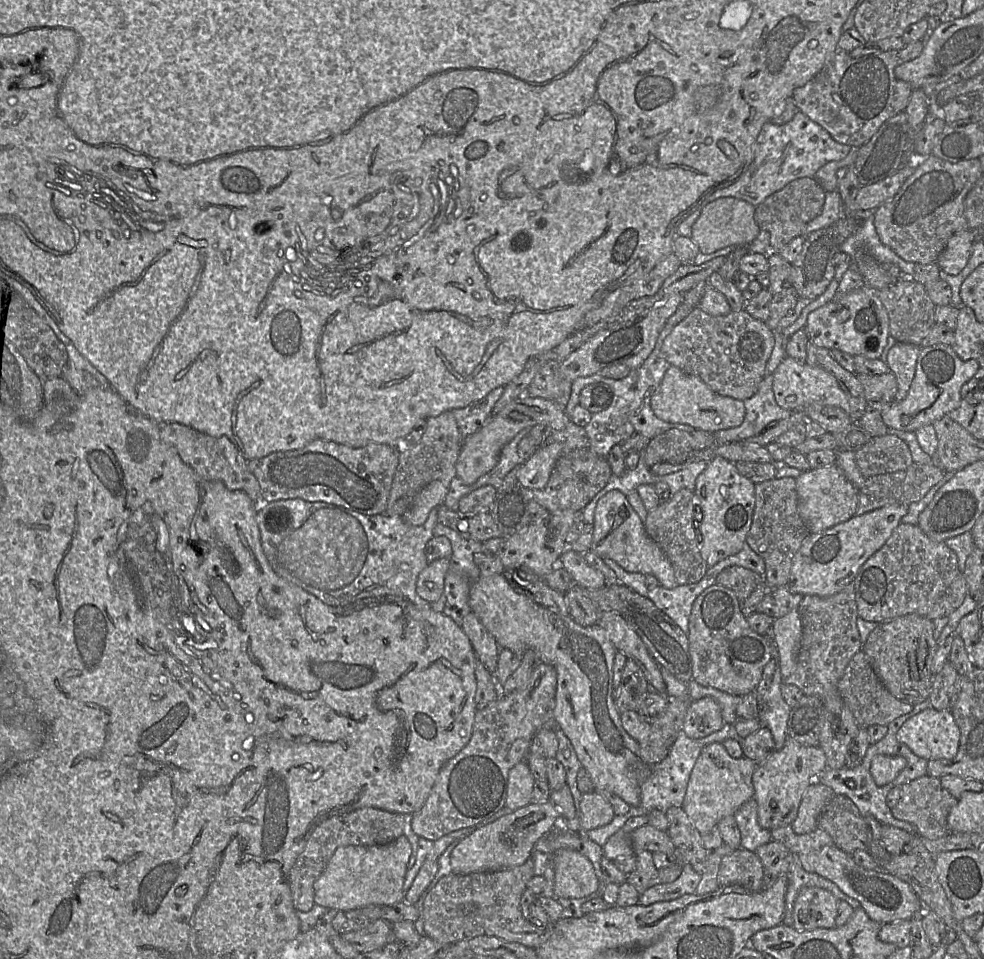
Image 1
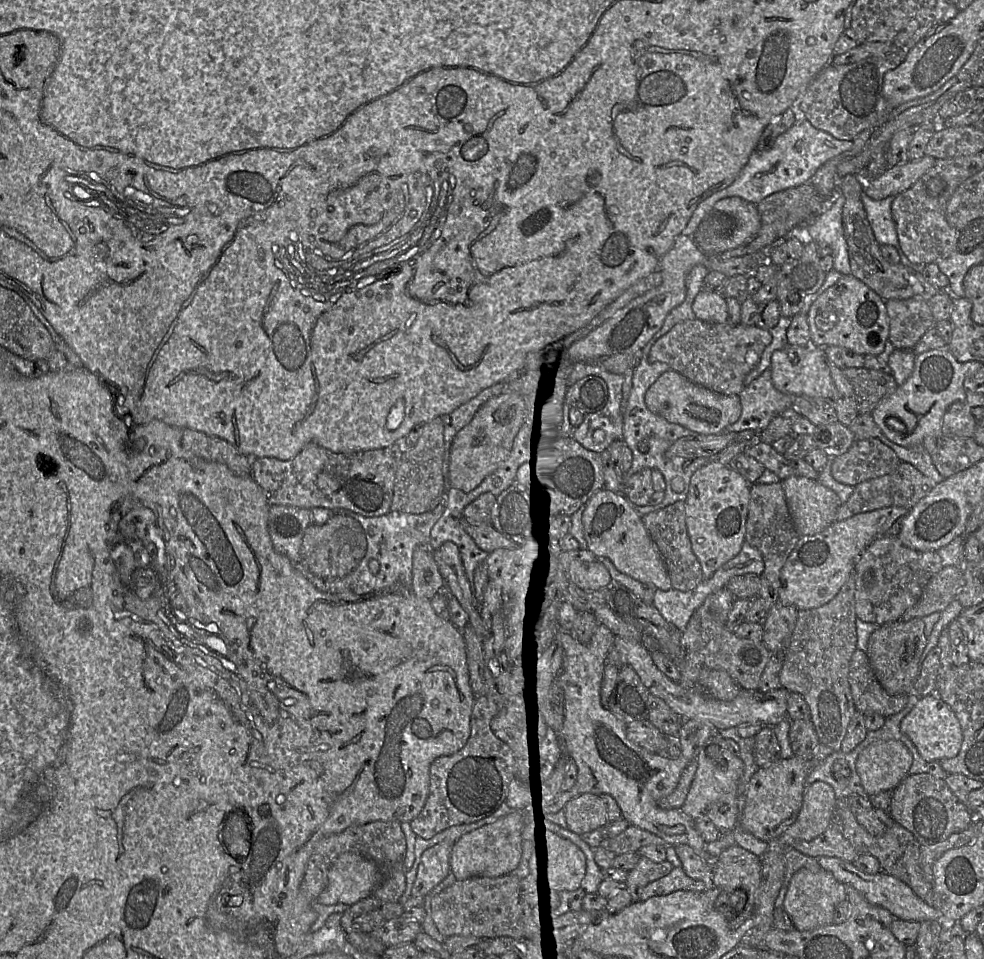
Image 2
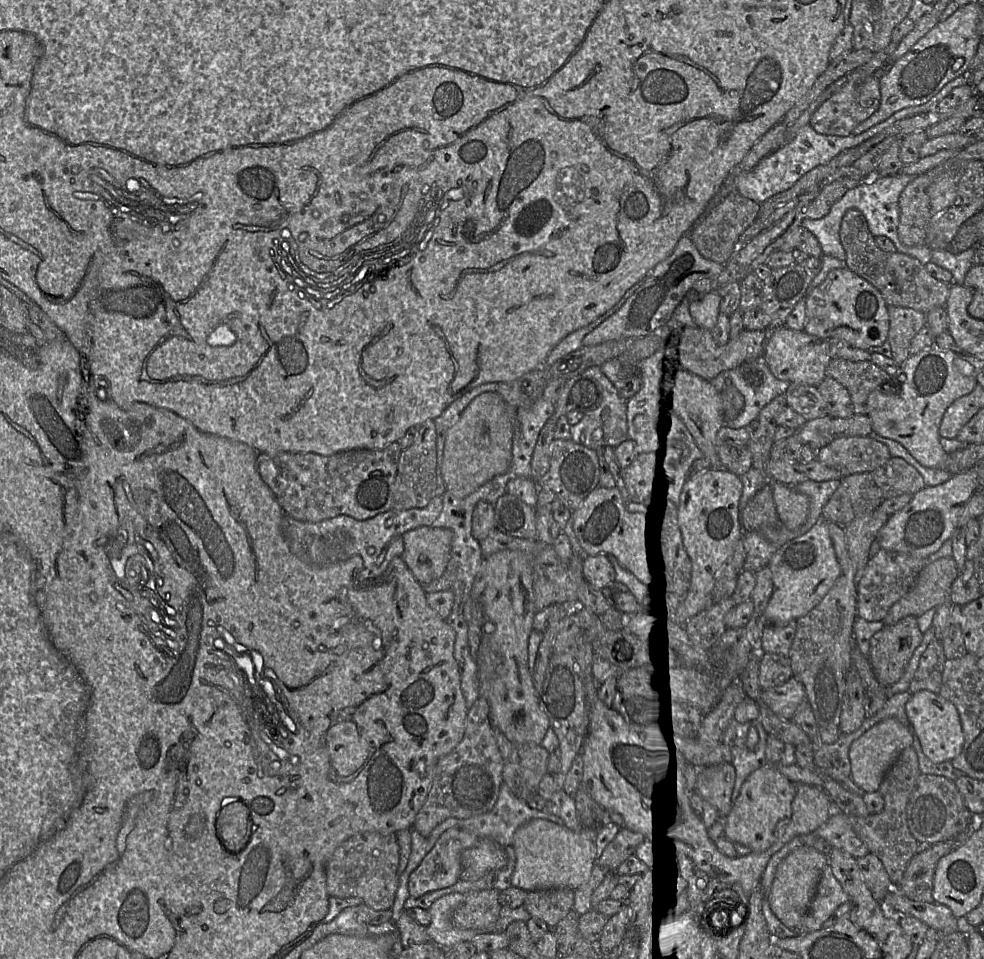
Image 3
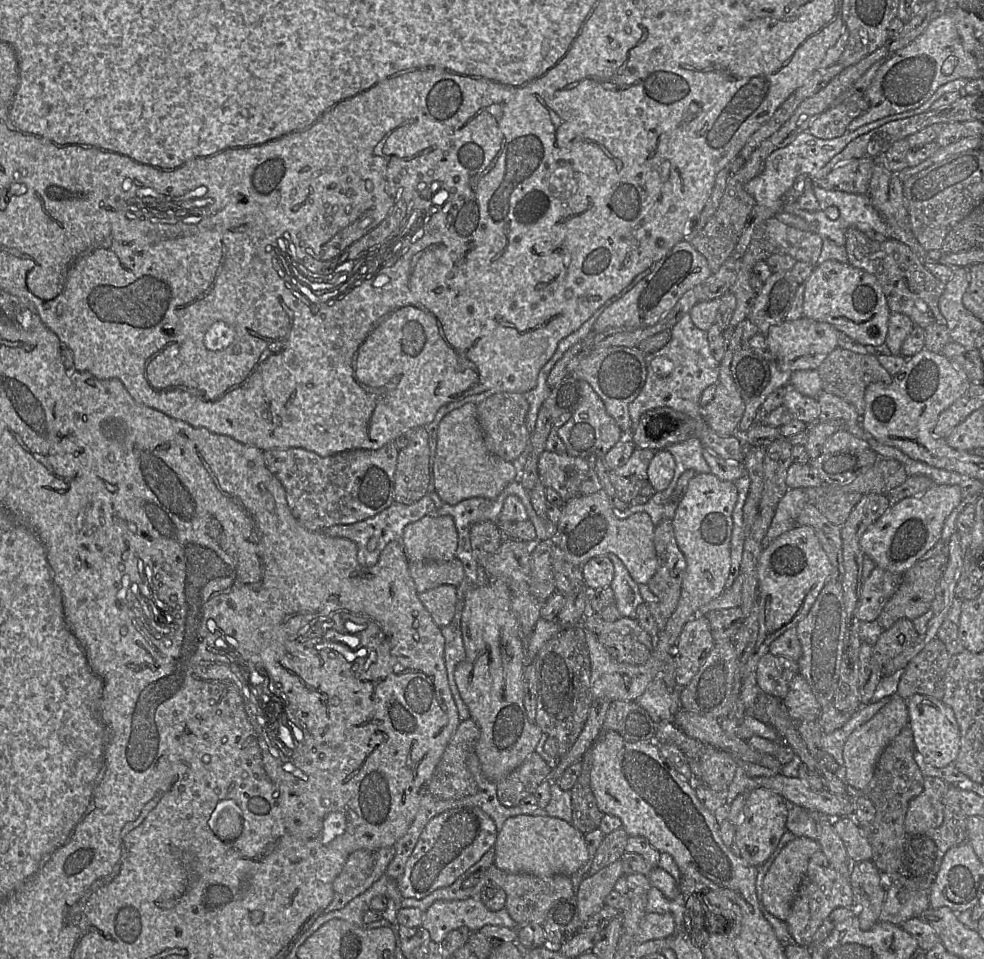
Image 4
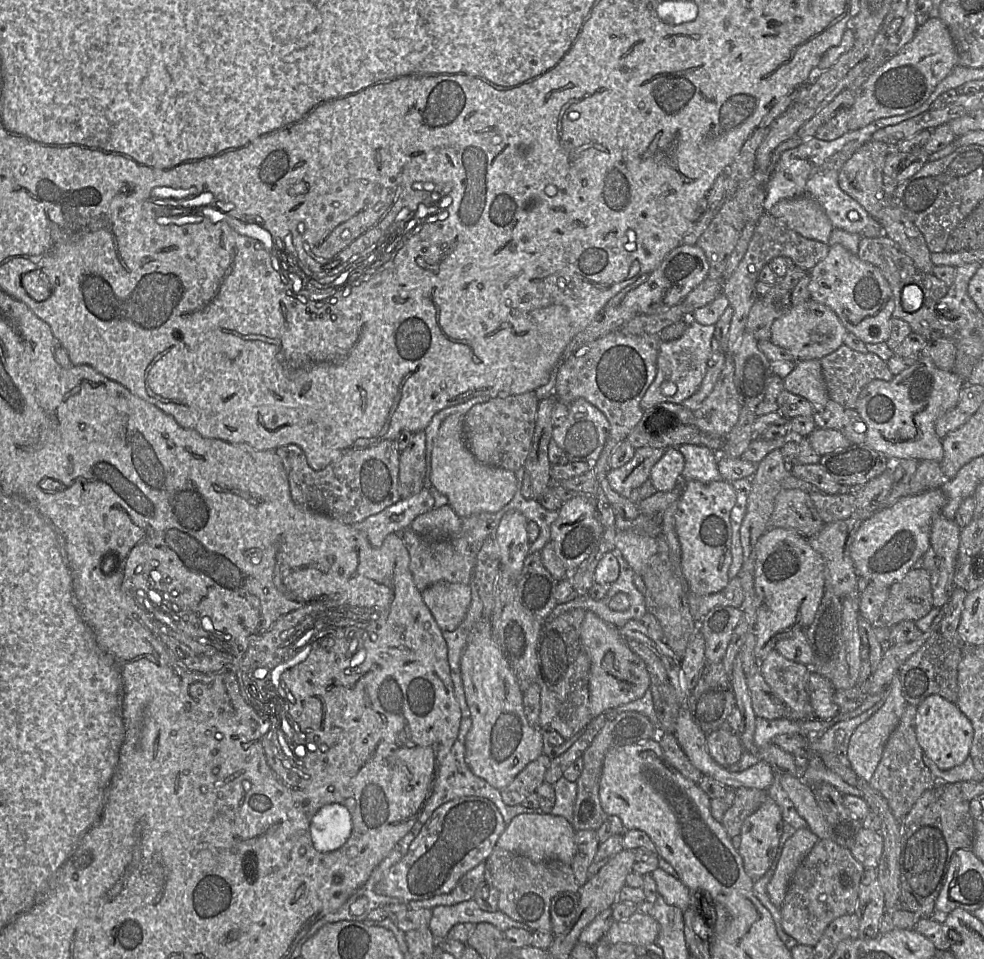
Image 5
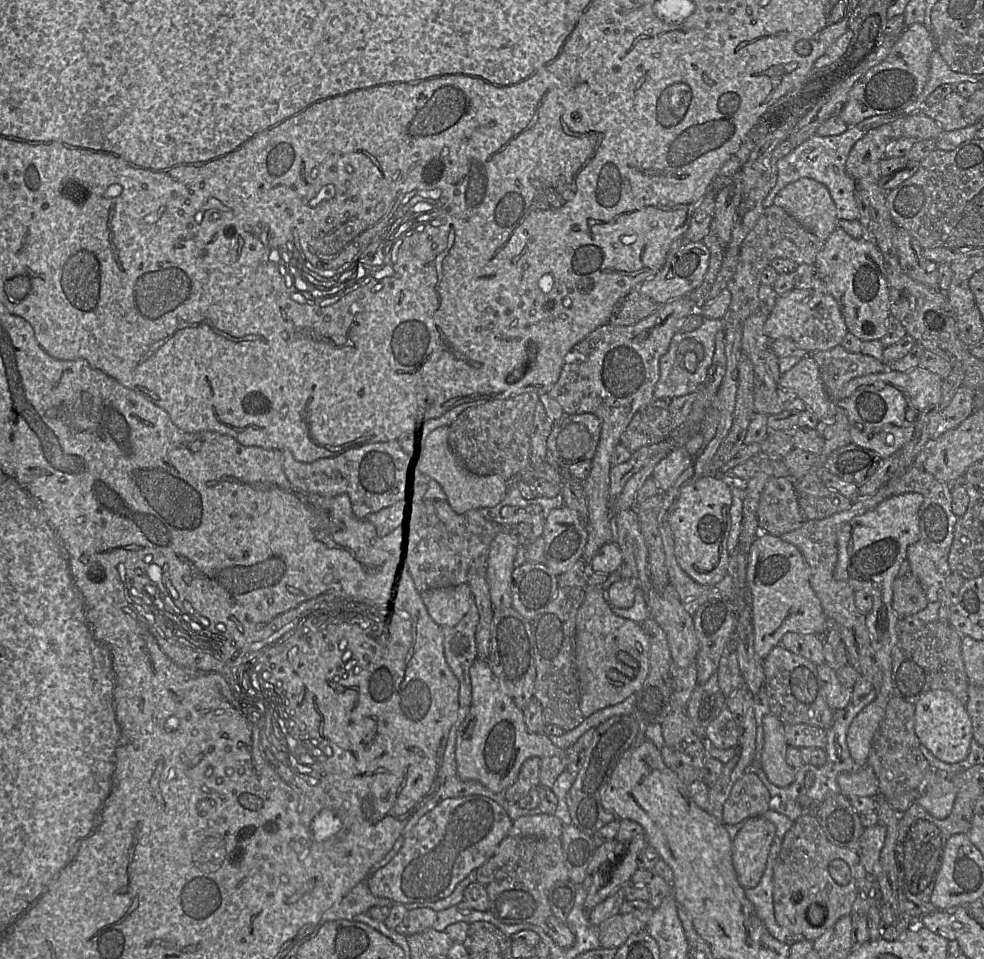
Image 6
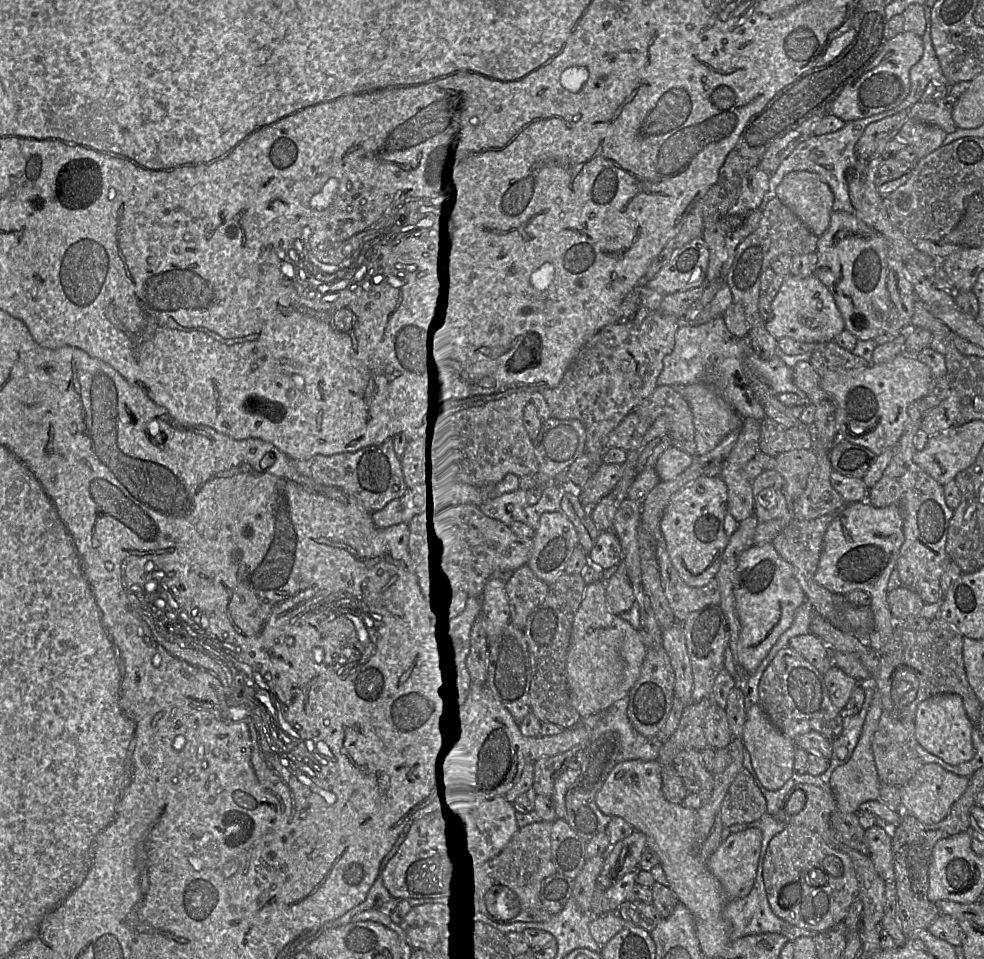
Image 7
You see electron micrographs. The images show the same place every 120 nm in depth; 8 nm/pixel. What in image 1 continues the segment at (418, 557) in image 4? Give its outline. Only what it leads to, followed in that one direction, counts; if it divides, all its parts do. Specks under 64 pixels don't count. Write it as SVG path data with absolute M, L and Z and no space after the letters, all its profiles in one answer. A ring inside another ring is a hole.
M441 558L427 564L419 574L416 592L429 604L436 602L444 594L445 575L450 566L450 559Z

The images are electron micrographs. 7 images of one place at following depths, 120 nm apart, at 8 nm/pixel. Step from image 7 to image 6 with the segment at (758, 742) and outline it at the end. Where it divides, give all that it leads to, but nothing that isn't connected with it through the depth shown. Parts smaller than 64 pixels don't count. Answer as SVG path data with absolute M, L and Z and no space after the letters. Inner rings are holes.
M768 714L762 721L764 732L764 746L761 754L760 765L768 780L779 788L792 784L796 772L786 762L788 747L784 724L774 716Z

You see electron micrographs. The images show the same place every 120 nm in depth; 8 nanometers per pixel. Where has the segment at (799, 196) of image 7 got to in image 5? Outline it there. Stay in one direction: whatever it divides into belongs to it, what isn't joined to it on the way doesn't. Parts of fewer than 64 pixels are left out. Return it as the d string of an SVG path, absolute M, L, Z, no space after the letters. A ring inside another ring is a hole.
M808 195L783 199L768 212L808 239L828 243L834 229L819 202Z

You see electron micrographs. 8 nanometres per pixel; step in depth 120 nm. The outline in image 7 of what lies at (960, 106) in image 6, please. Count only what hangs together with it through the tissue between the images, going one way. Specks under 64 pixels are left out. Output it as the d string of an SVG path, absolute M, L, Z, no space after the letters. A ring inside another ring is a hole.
M948 94L932 102L917 102L908 110L908 117L942 128L947 134L958 128L952 118L952 110L957 98Z

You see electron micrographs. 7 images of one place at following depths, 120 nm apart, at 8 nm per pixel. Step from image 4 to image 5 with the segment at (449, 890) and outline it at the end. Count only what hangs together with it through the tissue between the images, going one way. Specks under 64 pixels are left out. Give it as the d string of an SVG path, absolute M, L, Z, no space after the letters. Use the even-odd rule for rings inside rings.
M485 861L468 871L448 894L434 896L427 900L406 902L408 909L427 908L437 906L451 906L463 901L472 900L477 887L485 881Z

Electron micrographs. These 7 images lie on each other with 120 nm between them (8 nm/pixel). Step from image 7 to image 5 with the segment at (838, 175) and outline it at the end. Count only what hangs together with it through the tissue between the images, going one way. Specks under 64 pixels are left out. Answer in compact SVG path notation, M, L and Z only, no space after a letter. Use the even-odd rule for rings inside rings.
M935 100L926 102L913 112L902 115L878 119L867 126L848 131L841 137L824 141L816 136L810 136L795 148L784 151L773 173L765 183L766 197L764 210L768 212L777 202L808 195L819 202L833 228L849 233L859 234L862 237L876 238L883 234L880 222L871 216L865 208L851 194L845 192L839 185L838 174L845 162L867 141L873 133L887 126L896 125L904 120L915 117L929 110Z

